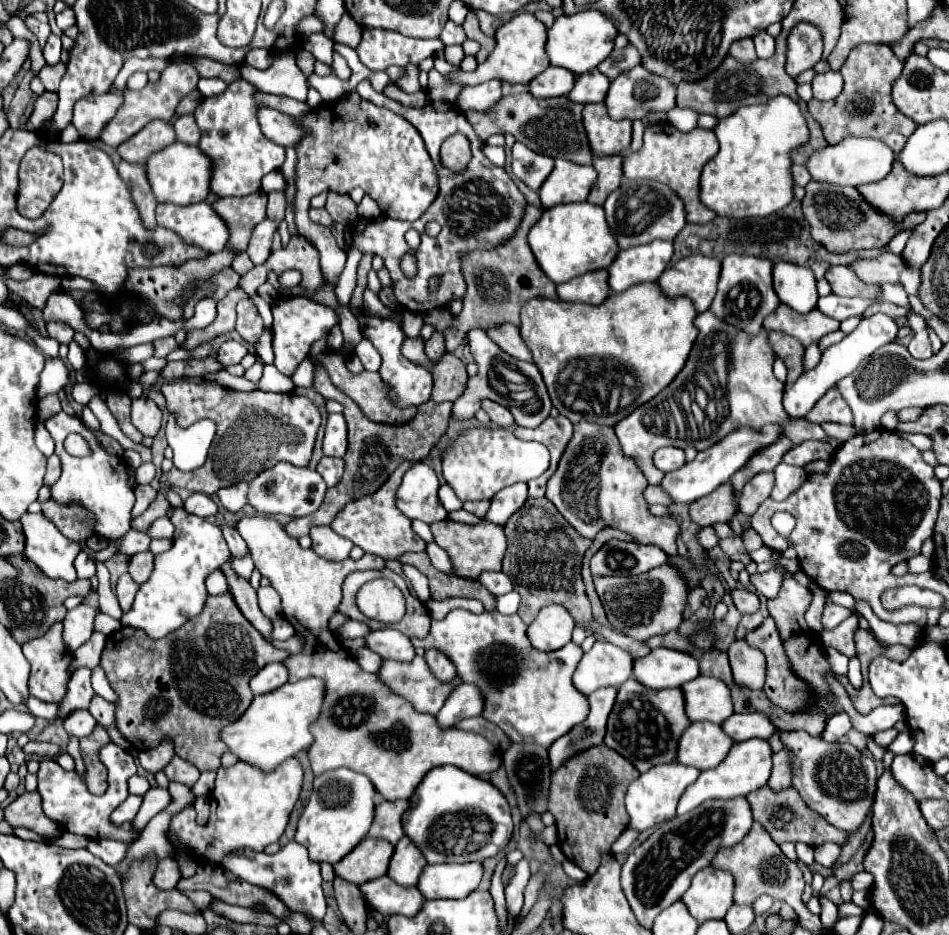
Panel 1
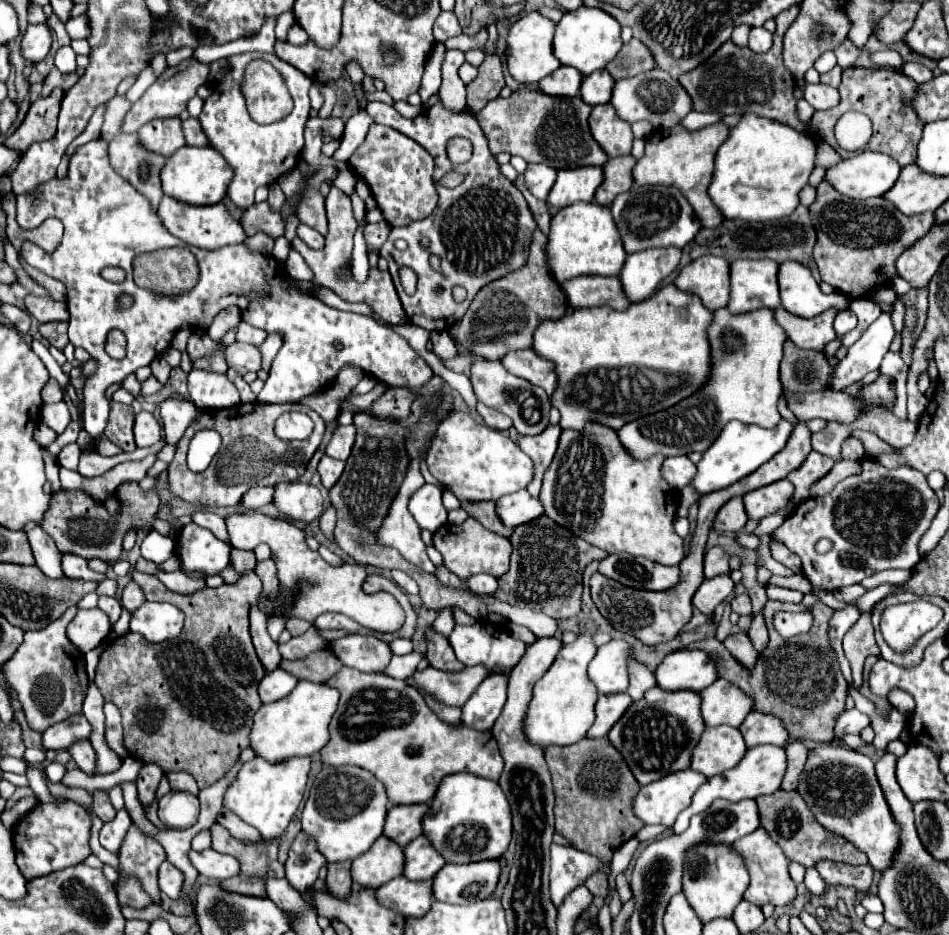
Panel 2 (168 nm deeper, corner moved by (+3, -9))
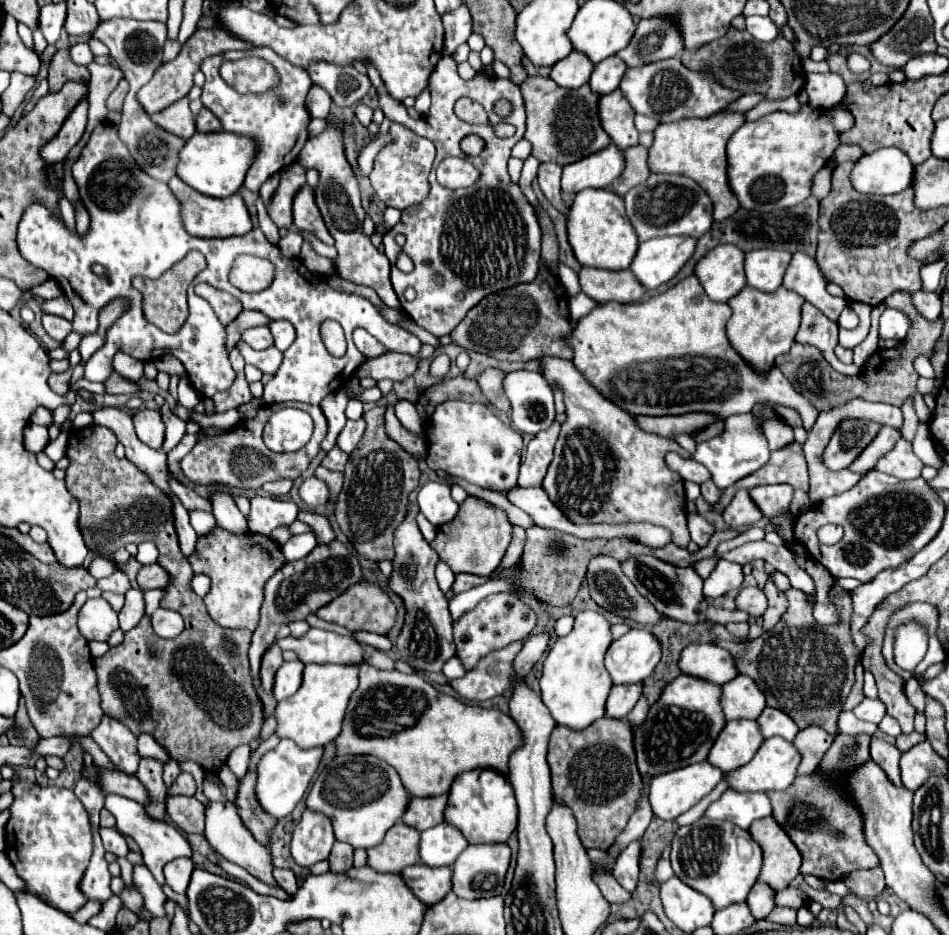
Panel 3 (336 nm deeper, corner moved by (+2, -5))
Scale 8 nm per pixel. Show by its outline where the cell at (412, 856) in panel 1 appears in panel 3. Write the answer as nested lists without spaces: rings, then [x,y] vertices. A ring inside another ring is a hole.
[[[442,822],[426,832],[420,840],[420,858],[428,866],[452,866],[458,854],[468,846],[466,838],[454,826]]]

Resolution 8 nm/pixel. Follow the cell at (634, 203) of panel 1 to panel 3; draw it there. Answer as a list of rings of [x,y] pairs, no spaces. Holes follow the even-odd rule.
[[[652,174],[626,196],[626,214],[634,224],[640,242],[658,236],[704,236],[712,226],[712,202],[708,194],[692,180],[676,174]]]

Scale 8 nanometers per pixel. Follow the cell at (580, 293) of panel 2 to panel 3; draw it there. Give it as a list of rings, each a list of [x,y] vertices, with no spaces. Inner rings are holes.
[[[582,268],[580,272],[582,292],[588,294],[598,304],[604,302],[638,302],[646,288],[630,274],[630,270],[600,270],[600,268]]]

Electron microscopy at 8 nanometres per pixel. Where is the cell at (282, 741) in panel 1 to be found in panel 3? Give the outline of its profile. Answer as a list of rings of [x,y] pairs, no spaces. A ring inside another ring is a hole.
[[[308,664],[304,668],[304,680],[300,690],[294,696],[278,702],[276,706],[276,712],[274,712],[278,720],[276,734],[280,738],[294,740],[300,748],[326,746],[340,734],[350,694],[356,688],[358,688],[358,664],[350,664],[350,666]]]

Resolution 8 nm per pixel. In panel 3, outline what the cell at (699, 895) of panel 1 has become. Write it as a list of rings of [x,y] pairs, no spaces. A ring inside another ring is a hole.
[[[700,818],[690,826],[678,828],[678,834],[672,840],[670,864],[682,882],[708,896],[714,908],[722,910],[746,900],[746,894],[758,880],[762,868],[762,848],[754,842],[748,830],[730,822],[710,822],[708,818]]]

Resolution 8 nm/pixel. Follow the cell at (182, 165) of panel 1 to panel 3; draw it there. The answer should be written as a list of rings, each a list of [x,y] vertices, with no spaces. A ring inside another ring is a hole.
[[[226,130],[210,132],[210,134],[196,132],[180,152],[180,162],[178,162],[176,174],[188,186],[192,186],[194,190],[198,190],[206,196],[226,198],[226,196],[232,196],[238,192],[238,188],[244,182],[246,170],[252,166],[256,154],[258,154],[258,142],[254,142],[254,138],[230,134]]]

